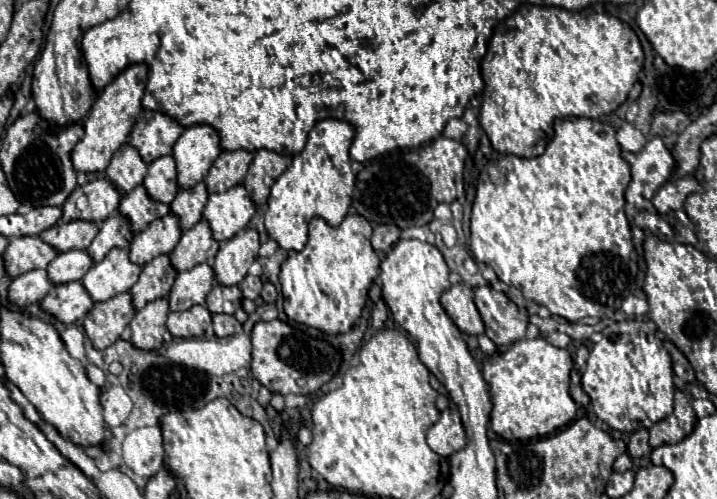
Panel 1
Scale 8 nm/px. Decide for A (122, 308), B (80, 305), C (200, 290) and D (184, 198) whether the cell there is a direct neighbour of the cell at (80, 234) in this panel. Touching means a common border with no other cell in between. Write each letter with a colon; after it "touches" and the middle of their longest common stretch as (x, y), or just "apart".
A: apart
B: apart
C: apart
D: apart

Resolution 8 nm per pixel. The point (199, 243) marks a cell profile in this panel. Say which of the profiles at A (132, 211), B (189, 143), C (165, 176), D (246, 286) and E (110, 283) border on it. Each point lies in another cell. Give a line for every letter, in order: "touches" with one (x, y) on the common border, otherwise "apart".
A: apart
B: apart
C: apart
D: apart
E: apart

